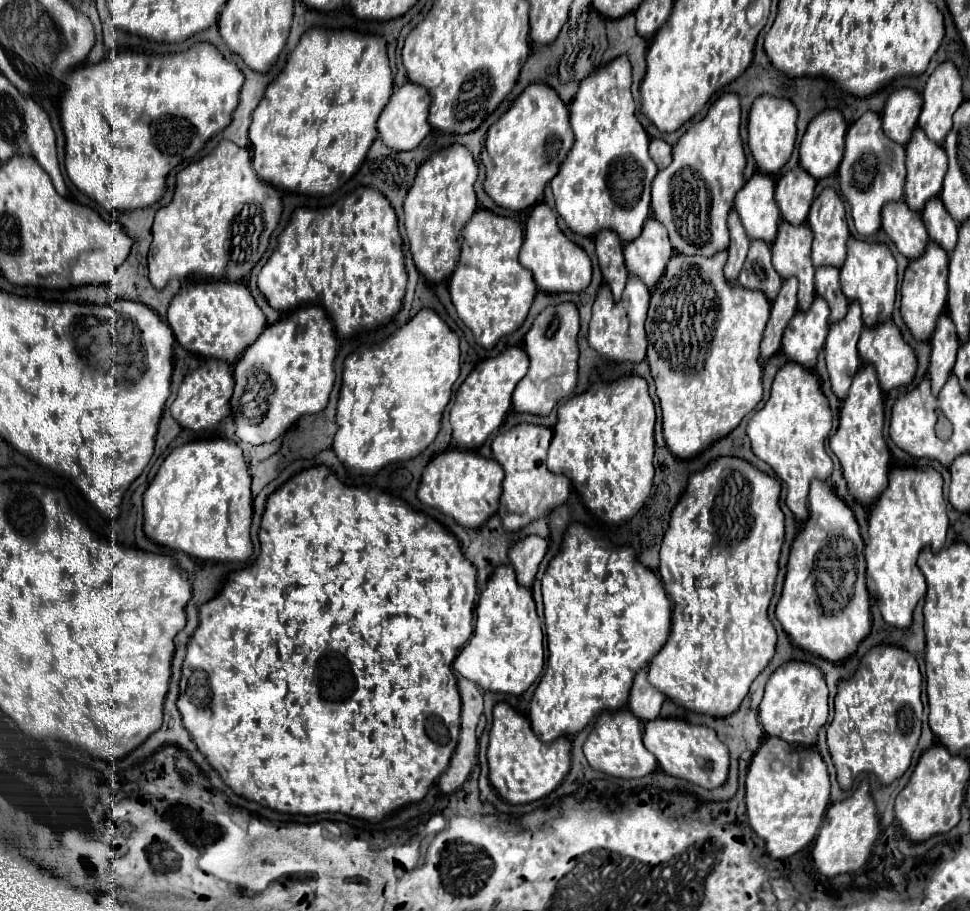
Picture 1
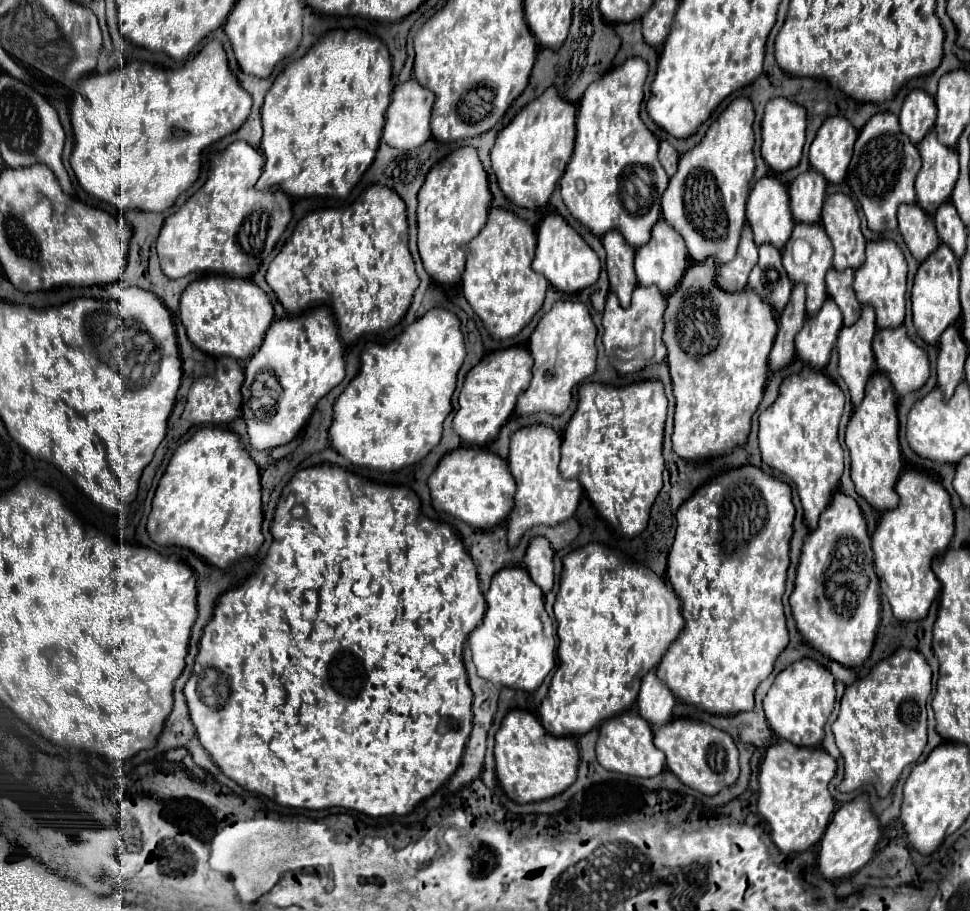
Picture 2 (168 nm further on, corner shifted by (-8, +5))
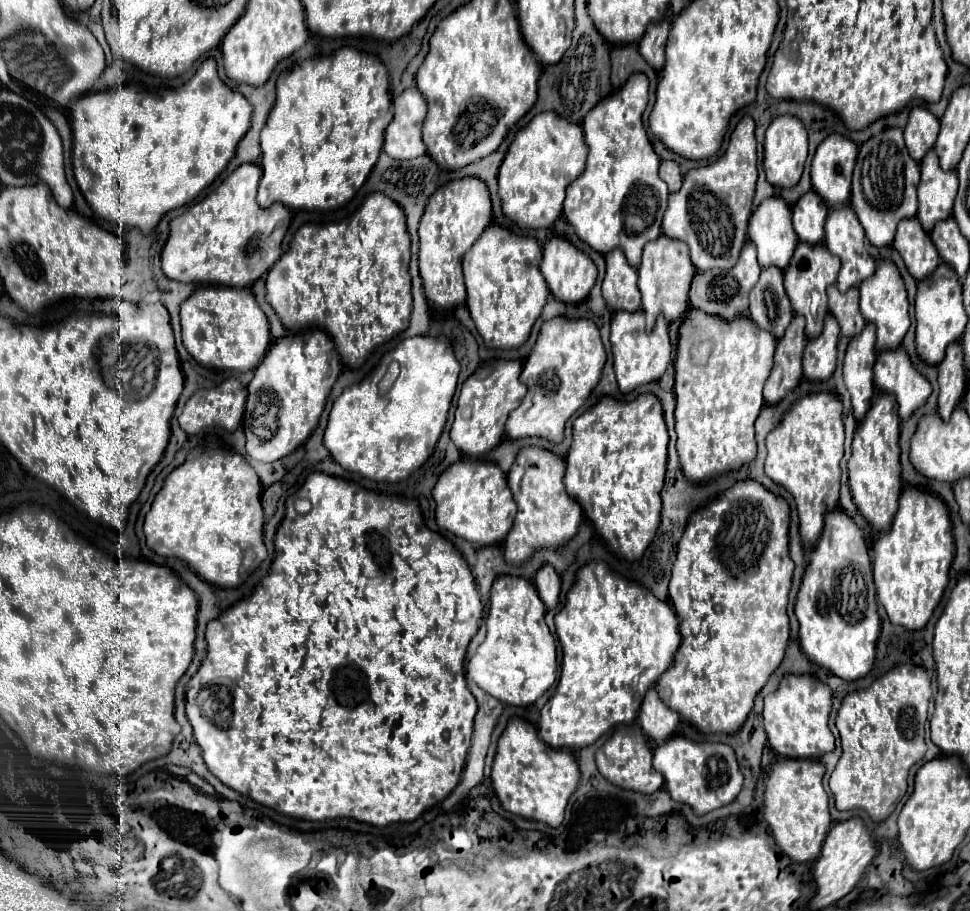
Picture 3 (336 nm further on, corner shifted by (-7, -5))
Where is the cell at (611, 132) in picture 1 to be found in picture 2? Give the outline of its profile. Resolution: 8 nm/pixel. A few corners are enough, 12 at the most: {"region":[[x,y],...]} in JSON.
{"region":[[647,62],[585,90],[565,206],[633,248],[669,182],[639,118]]}

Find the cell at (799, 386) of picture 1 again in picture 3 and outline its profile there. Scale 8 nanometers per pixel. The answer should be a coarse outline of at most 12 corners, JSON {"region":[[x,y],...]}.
{"region":[[796,400],[766,436],[766,476],[818,542],[838,506],[842,402]]}

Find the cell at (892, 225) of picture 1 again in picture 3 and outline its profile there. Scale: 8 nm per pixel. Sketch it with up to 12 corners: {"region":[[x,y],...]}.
{"region":[[916,218],[898,222],[894,248],[916,280],[940,264]]}

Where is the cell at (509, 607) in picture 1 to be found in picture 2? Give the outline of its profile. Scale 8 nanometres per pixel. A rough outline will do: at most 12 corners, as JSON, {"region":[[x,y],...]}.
{"region":[[523,566],[501,568],[469,634],[477,674],[535,692],[553,622]]}

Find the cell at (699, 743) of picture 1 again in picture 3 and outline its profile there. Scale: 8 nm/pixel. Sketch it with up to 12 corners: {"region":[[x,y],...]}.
{"region":[[670,736],[654,768],[676,802],[702,816],[742,788],[726,744]]}

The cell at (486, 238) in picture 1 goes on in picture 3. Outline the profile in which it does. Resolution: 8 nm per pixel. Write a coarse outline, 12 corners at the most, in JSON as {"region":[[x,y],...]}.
{"region":[[490,224],[466,252],[488,348],[518,348],[550,295],[542,248]]}

